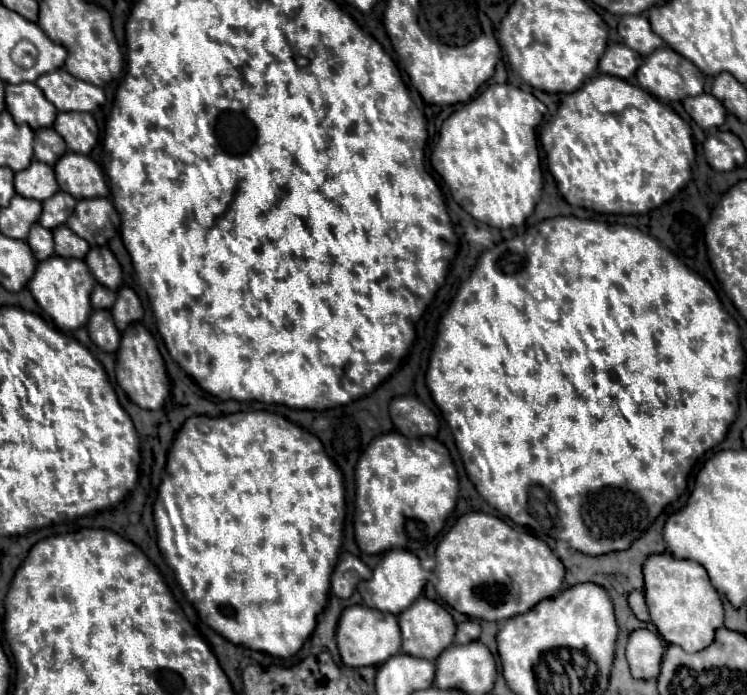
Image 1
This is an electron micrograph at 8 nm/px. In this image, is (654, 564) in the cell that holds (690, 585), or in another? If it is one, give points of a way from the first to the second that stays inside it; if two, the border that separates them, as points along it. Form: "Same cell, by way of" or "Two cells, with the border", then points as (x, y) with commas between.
Same cell, by way of (688, 585), (665, 565)

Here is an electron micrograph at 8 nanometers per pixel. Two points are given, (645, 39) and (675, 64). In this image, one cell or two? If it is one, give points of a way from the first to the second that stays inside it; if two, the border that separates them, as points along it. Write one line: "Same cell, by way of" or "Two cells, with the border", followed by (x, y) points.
Two cells, with the border (642, 58), (645, 58), (647, 55), (650, 55), (653, 51), (655, 51), (655, 49), (660, 49), (665, 45)

